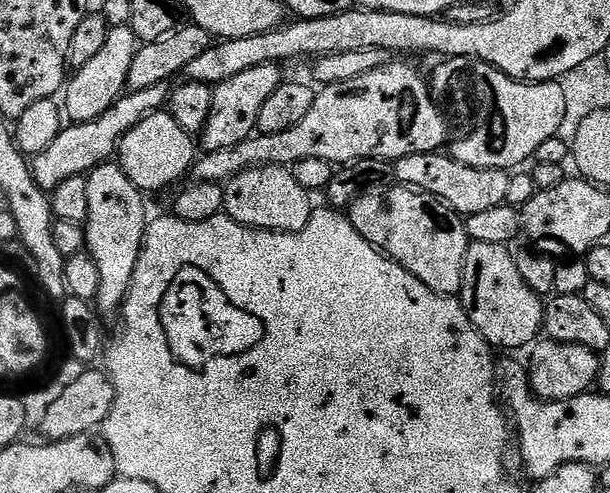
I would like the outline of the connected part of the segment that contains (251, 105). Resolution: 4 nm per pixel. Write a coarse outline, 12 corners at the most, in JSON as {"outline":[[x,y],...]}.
{"outline":[[274,63],[212,87],[205,152],[253,138],[282,82]]}

